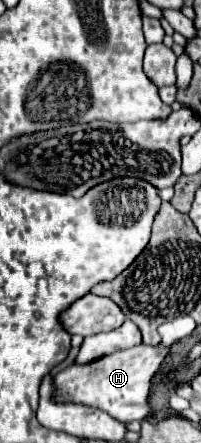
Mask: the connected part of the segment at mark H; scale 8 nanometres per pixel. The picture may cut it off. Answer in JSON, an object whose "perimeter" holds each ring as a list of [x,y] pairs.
{"perimeter":[[[136,345],[102,359],[96,359],[88,365],[72,365],[58,375],[54,375],[54,401],[58,403],[74,403],[92,409],[100,409],[114,419],[128,423],[128,421],[142,421],[148,413],[148,393],[150,381],[158,371],[160,363],[164,361],[168,349],[158,349],[150,345]]]}

